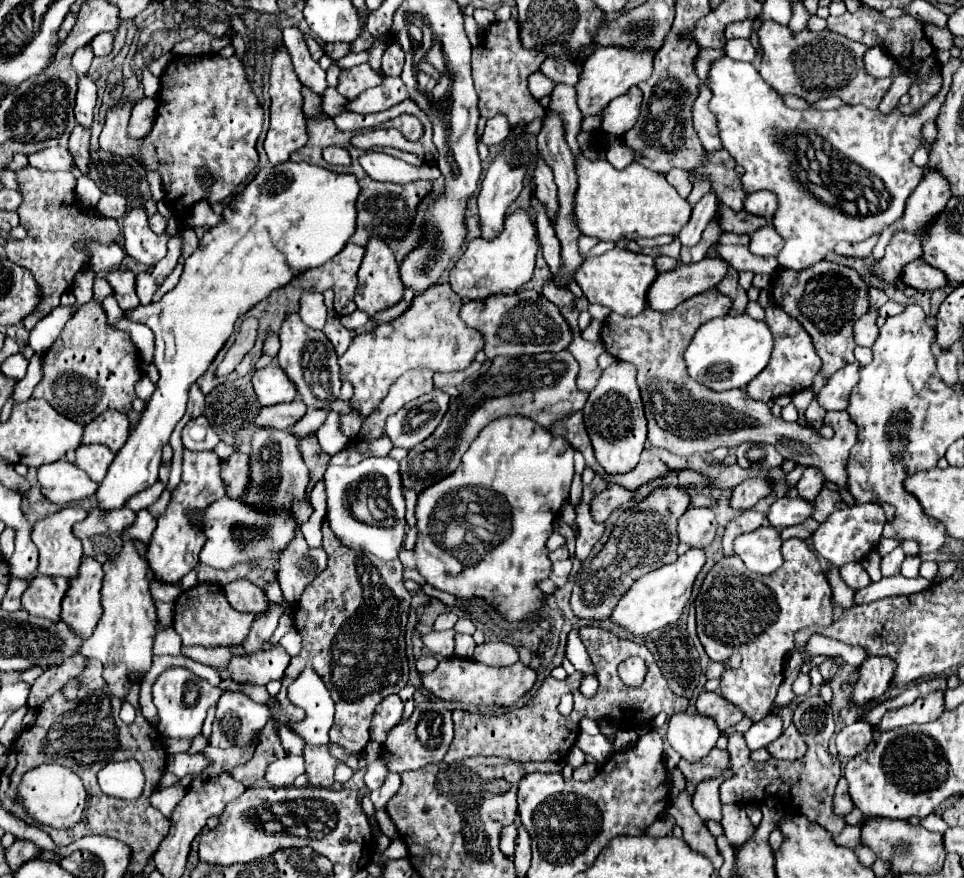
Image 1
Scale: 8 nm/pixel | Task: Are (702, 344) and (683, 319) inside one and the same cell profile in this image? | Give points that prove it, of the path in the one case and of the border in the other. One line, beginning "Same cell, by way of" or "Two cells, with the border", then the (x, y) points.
Two cells, with the border (729, 314), (726, 314), (724, 317), (712, 318), (712, 320), (702, 324), (694, 334), (693, 340), (684, 354), (688, 374), (696, 382), (703, 384)

